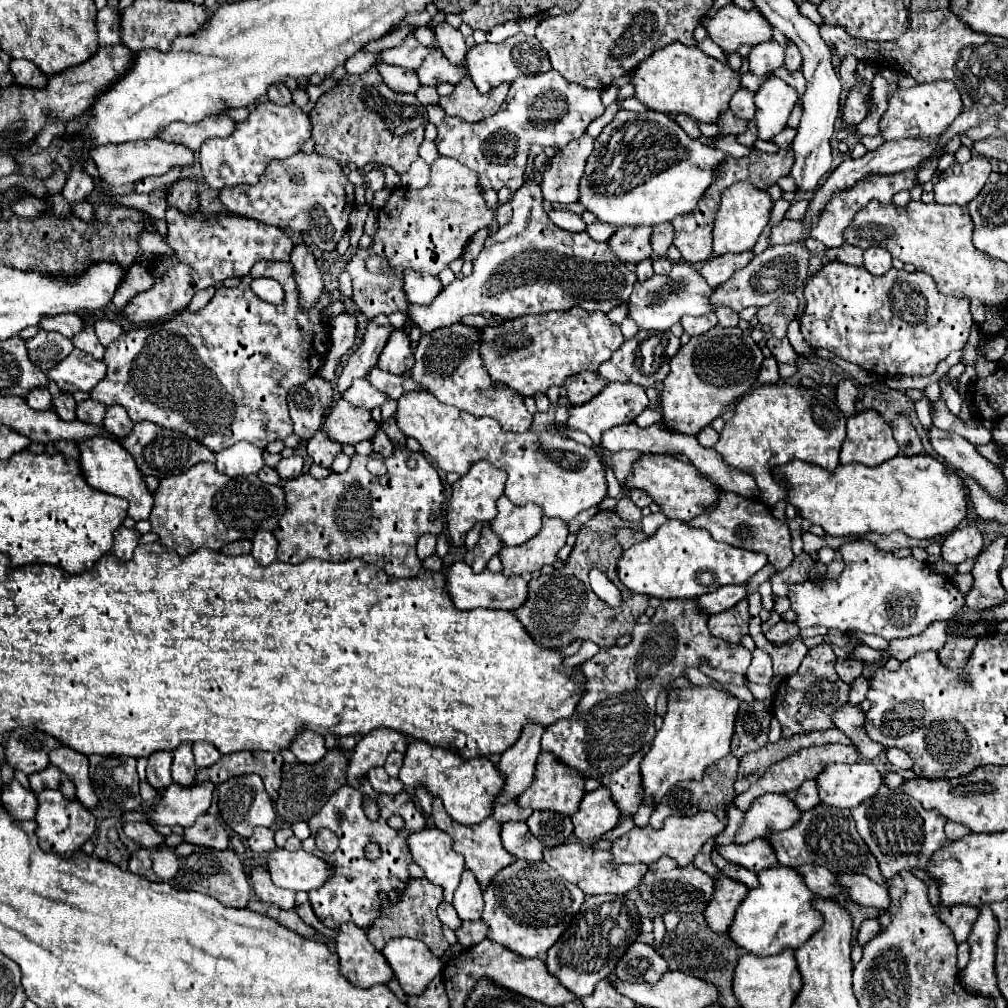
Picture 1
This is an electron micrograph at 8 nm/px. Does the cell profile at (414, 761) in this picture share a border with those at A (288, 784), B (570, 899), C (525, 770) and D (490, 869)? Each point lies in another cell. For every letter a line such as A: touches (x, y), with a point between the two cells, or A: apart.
A: apart
B: apart
C: touches (501, 786)
D: touches (454, 819)

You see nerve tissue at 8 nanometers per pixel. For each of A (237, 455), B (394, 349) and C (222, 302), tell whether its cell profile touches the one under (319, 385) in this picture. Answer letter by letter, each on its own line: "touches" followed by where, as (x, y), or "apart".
A: apart
B: apart
C: touches (287, 402)

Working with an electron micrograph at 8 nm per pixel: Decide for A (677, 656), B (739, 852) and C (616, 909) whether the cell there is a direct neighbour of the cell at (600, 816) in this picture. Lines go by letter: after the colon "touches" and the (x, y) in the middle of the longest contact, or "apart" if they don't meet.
A: touches (612, 798)
B: apart
C: apart

